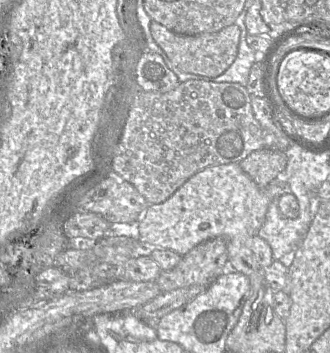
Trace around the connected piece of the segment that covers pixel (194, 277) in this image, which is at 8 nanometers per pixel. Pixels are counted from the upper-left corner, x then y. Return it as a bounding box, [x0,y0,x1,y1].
[156,238,228,292]

